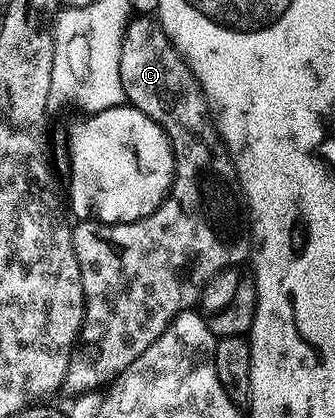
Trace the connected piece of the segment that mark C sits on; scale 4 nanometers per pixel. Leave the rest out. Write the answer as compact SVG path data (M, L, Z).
M134 16L127 21L126 29L122 31L122 47L120 48L120 84L124 86L124 92L126 93L126 102L129 105L136 107L140 112L144 112L144 116L148 116L153 122L155 122L158 127L166 133L167 137L170 138L170 147L174 150L174 183L170 186L170 192L167 194L166 199L163 200L161 204L156 208L156 212L152 212L148 216L144 216L140 220L136 220L135 222L116 222L116 223L108 223L108 222L99 222L97 220L82 220L77 223L73 227L74 235L72 236L72 244L74 245L74 251L76 252L76 260L80 264L80 280L82 281L82 287L84 288L84 300L86 301L86 314L82 318L82 333L78 336L78 341L74 347L74 351L70 354L70 363L68 364L68 372L66 373L66 384L64 387L65 393L70 393L70 396L77 396L80 394L86 394L89 392L97 391L100 385L103 386L106 383L109 383L111 379L117 377L119 372L124 368L128 368L128 364L132 364L132 360L136 360L136 356L140 356L140 352L144 352L144 348L148 348L148 344L152 344L156 339L162 335L164 332L164 328L168 328L168 324L173 318L175 318L182 310L193 310L195 307L201 303L202 300L202 289L207 286L208 283L219 274L221 270L229 270L231 268L238 268L243 265L242 261L249 259L252 254L252 227L250 225L250 212L246 204L246 197L244 196L244 192L242 191L242 185L240 184L240 180L238 179L238 173L236 172L236 168L234 167L234 161L230 159L230 153L228 152L228 148L222 142L222 137L218 134L218 130L214 127L213 121L210 117L210 105L206 103L206 98L202 94L202 89L200 88L200 84L196 80L196 76L192 73L192 71L188 68L188 64L183 60L180 56L180 52L175 48L173 44L170 42L170 37L164 32L164 28L162 27L161 22L155 20L150 16Z

